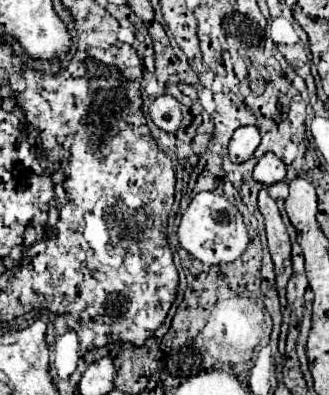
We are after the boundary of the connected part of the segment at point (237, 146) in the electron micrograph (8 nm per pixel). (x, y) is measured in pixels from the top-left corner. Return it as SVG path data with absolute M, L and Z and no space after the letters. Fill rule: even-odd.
M241 126L241 128L237 128L233 132L233 136L231 136L231 140L229 140L229 146L227 146L229 160L235 162L235 164L247 162L253 156L255 148L259 146L259 140L261 140L261 136L259 136L257 126Z

